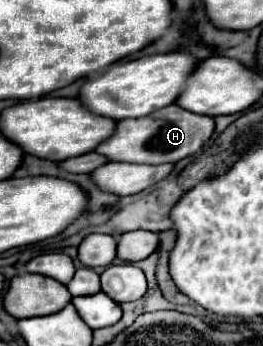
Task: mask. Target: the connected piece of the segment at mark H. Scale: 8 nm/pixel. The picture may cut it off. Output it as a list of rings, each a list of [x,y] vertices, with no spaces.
[[[170,104],[152,116],[142,118],[128,118],[118,122],[116,132],[102,142],[96,152],[104,152],[114,162],[136,162],[136,164],[164,164],[164,162],[178,162],[186,156],[196,154],[204,142],[212,136],[216,124],[214,118],[188,112],[178,104]]]

